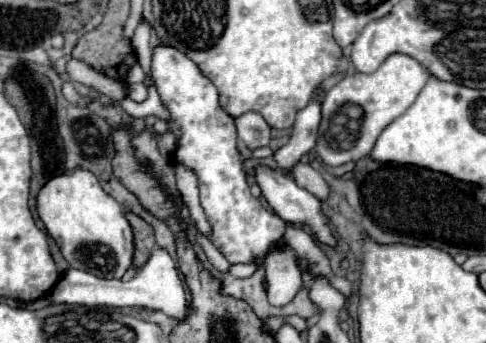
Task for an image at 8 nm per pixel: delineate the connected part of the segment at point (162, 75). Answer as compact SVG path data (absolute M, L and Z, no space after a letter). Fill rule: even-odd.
M157 45L153 49L151 71L161 101L171 111L169 131L179 139L175 157L199 177L201 207L213 227L211 243L229 263L251 263L263 257L283 237L285 221L269 213L251 195L241 165L235 119L221 109L215 85L197 69L195 61L189 61L185 53L171 45Z

